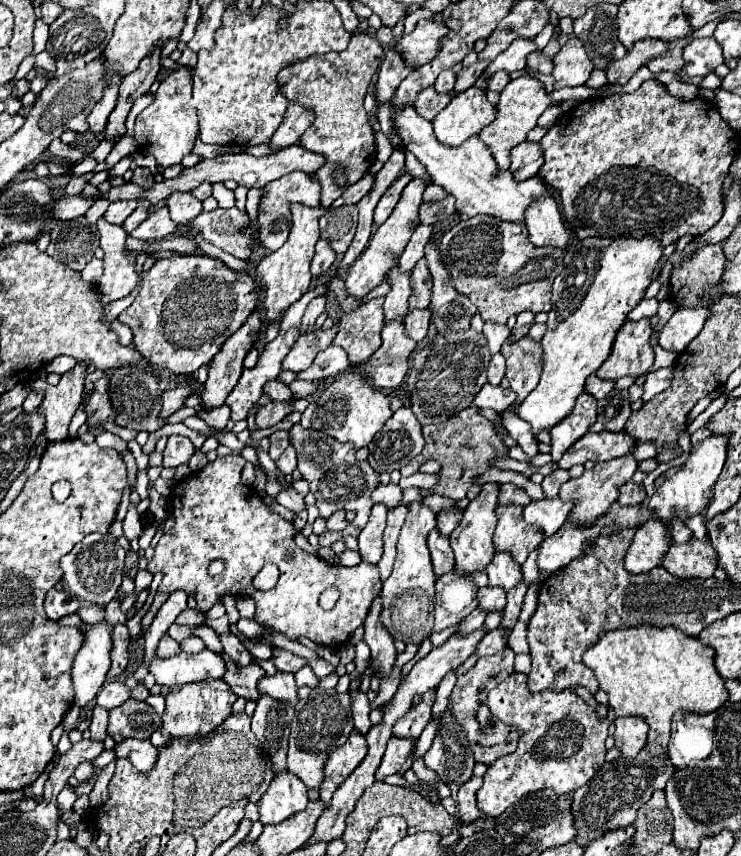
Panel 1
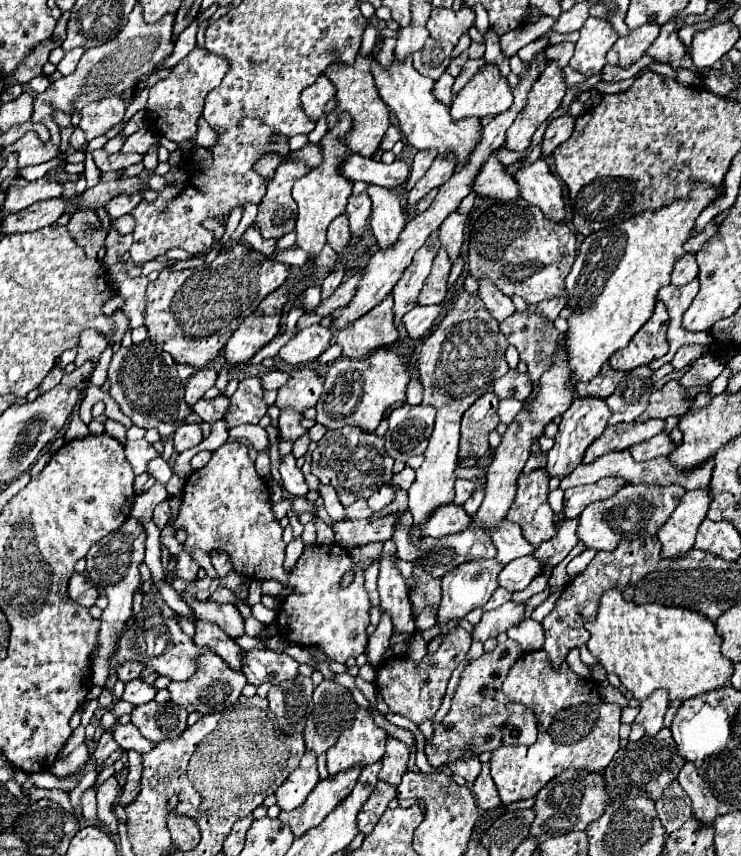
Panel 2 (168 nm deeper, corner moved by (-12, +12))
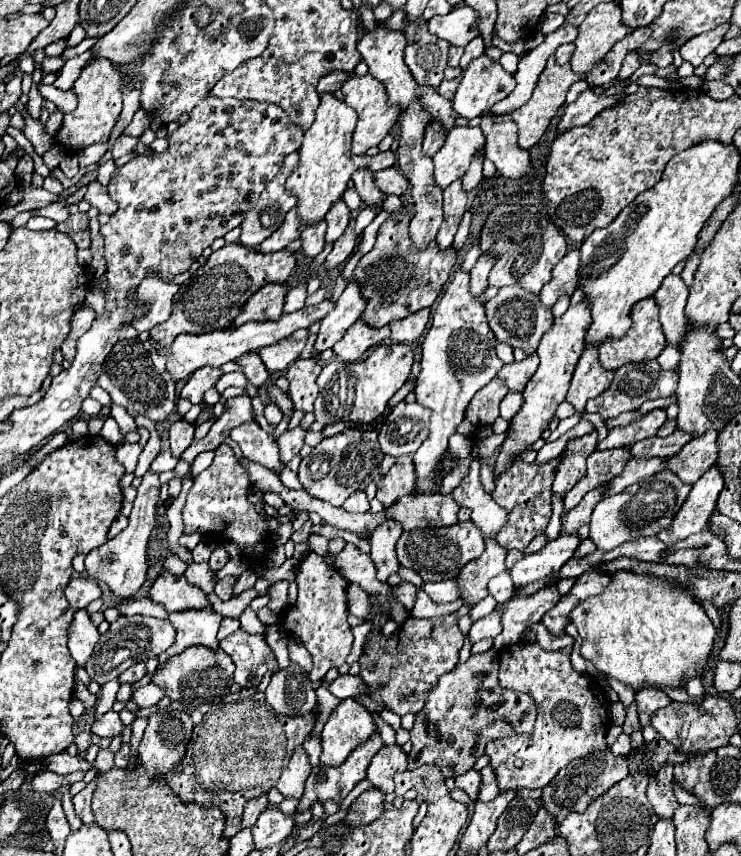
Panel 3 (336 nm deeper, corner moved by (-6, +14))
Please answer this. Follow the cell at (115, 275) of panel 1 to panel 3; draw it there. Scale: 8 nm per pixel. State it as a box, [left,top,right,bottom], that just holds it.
[133,277,179,331]

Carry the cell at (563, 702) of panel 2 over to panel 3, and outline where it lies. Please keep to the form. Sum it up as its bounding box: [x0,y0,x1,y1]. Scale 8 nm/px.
[485,641,609,791]

